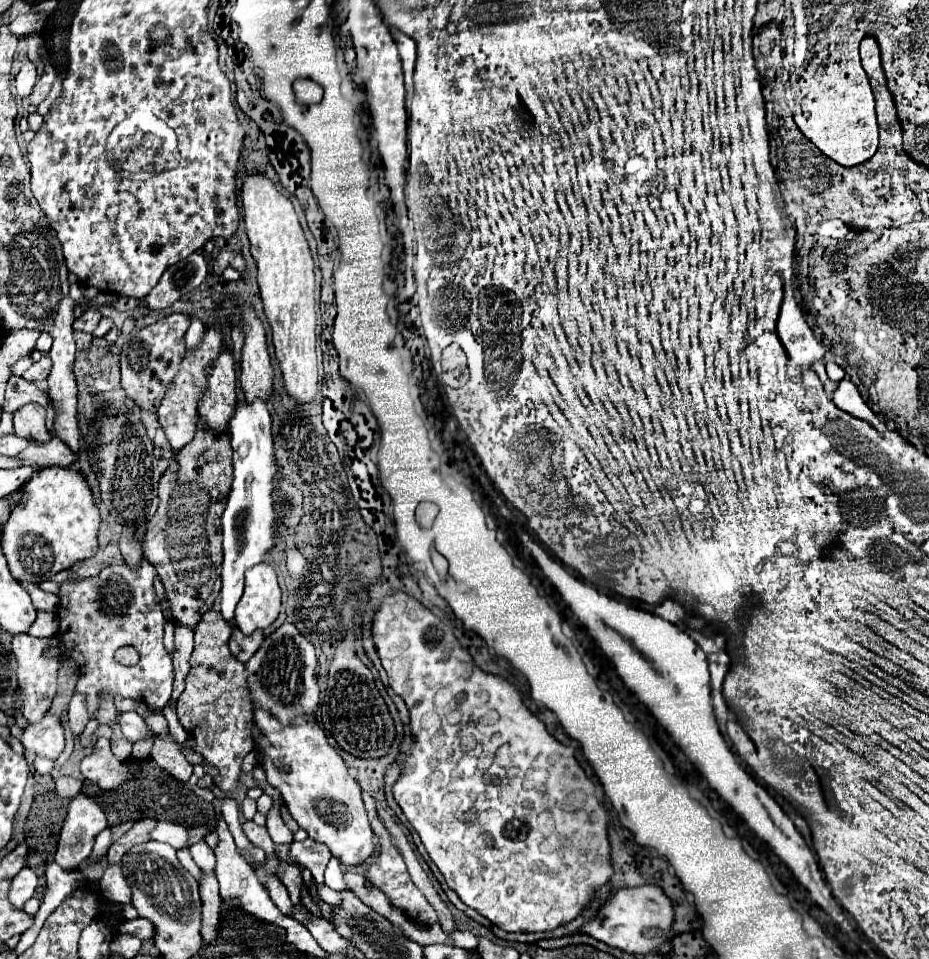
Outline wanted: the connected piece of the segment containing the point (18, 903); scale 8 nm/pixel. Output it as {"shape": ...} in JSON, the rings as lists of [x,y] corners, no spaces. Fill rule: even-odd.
{"shape":[[[25,866],[11,880],[11,886],[9,886],[9,902],[15,908],[23,908],[23,904],[33,896],[35,888],[37,888],[37,876],[35,876],[35,872],[29,866]]]}

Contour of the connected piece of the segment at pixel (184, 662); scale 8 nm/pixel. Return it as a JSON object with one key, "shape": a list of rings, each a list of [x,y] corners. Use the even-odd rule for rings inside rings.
{"shape":[[[187,626],[175,628],[175,652],[173,652],[173,670],[175,670],[175,688],[173,688],[173,700],[179,698],[185,686],[185,678],[191,670],[189,658],[193,652],[193,630]]]}

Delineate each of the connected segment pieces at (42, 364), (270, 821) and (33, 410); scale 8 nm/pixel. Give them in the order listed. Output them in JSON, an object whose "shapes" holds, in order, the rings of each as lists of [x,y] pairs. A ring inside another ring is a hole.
{"shapes":[[[[43,356],[39,362],[35,362],[25,374],[23,378],[29,380],[29,382],[39,382],[39,380],[45,380],[51,372],[51,358],[49,356]]],[[[271,810],[267,816],[267,832],[271,836],[271,840],[275,844],[291,844],[293,842],[293,834],[291,830],[283,824],[279,810]]],[[[25,404],[13,412],[13,424],[19,436],[29,436],[35,442],[47,442],[51,438],[45,428],[45,408],[39,404]]]]}

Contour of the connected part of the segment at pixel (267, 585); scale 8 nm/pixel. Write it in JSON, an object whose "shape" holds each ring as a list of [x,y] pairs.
{"shape":[[[257,564],[245,574],[245,592],[235,610],[235,624],[243,634],[267,628],[279,614],[281,590],[269,564]]]}

